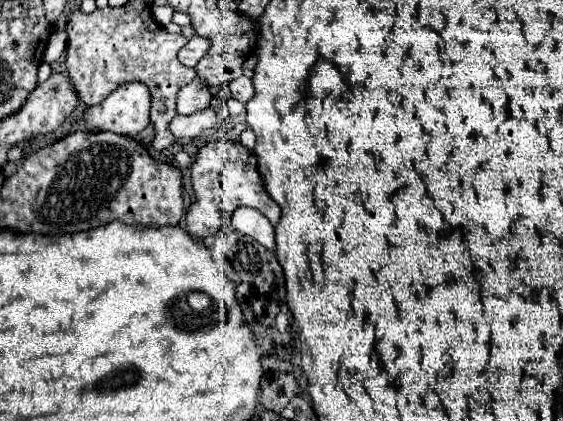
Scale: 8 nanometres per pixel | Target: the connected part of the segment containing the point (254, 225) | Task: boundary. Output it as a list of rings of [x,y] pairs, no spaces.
[[[240,207],[238,211],[234,211],[232,225],[236,231],[250,235],[252,239],[256,239],[266,249],[274,249],[274,227],[258,209]]]

